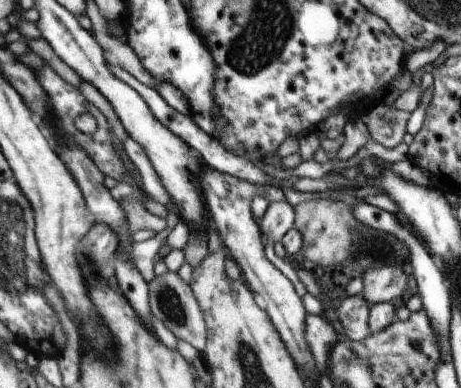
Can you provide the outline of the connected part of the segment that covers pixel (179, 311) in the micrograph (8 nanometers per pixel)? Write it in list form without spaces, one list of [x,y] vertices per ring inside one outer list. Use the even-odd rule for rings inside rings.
[[[169,271],[159,277],[153,277],[146,285],[150,315],[161,321],[176,340],[189,343],[201,353],[206,342],[205,325],[189,285],[181,281],[176,272]]]

